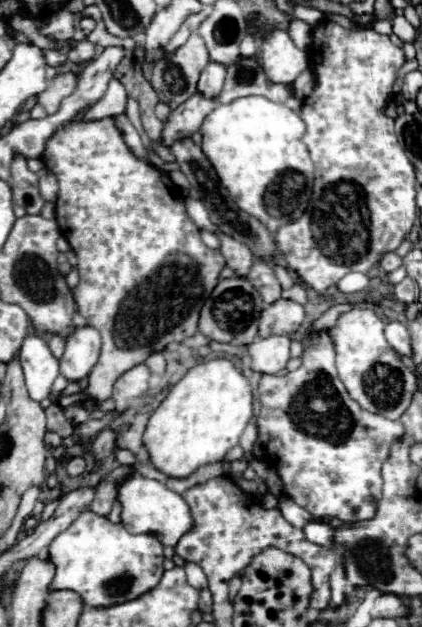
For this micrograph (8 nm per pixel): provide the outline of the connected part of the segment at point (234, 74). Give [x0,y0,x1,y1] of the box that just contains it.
[219,59,291,105]

